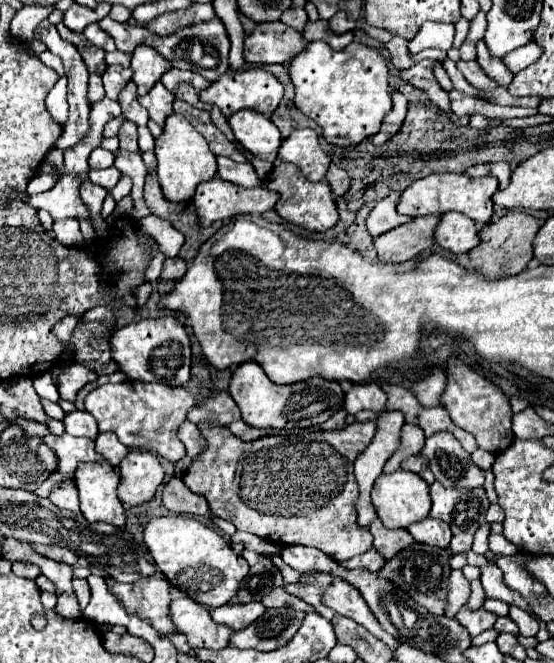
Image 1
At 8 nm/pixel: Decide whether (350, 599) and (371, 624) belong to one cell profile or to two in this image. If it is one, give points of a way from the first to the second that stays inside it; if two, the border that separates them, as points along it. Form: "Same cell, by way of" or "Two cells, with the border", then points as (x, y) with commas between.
Same cell, by way of (361, 610)

